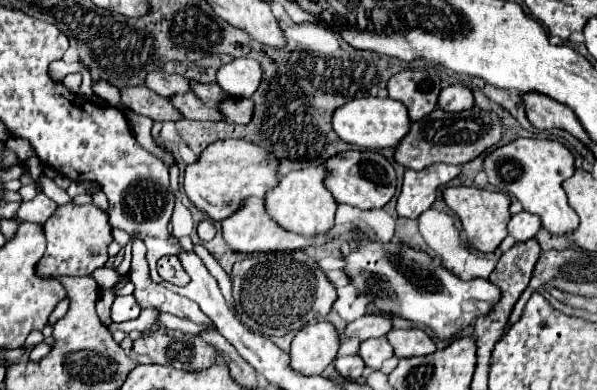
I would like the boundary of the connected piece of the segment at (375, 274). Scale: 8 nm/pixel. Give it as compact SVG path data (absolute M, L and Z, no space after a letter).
M360 238L358 248L348 252L344 256L344 272L350 278L350 284L356 288L358 294L366 294L370 304L378 308L378 312L386 316L400 316L416 326L428 326L440 340L450 340L456 336L460 330L476 322L476 318L488 316L492 312L492 306L500 298L500 290L488 280L488 278L472 278L472 280L462 280L448 268L444 268L442 262L434 262L434 258L418 248L412 248L400 240L390 240L390 242L378 242L370 238Z

